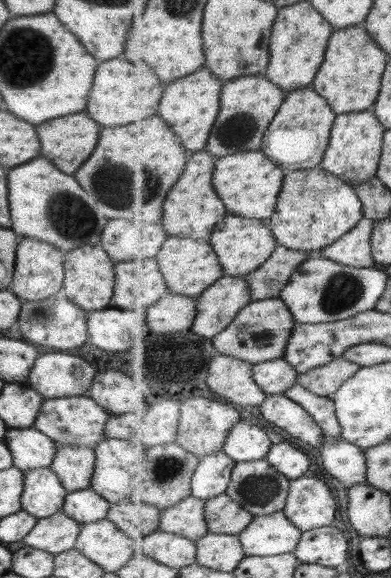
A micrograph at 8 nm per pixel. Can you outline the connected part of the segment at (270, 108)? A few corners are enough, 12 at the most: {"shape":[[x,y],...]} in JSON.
{"shape":[[265,75],[225,81],[206,150],[262,149],[286,92]]}

